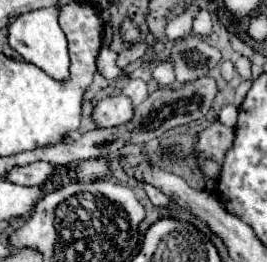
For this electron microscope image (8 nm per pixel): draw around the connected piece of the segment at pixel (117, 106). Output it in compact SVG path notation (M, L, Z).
M123 95L105 97L99 103L95 103L91 121L97 127L115 127L115 125L127 123L131 119L131 115L133 115L133 105L127 97L123 97Z

